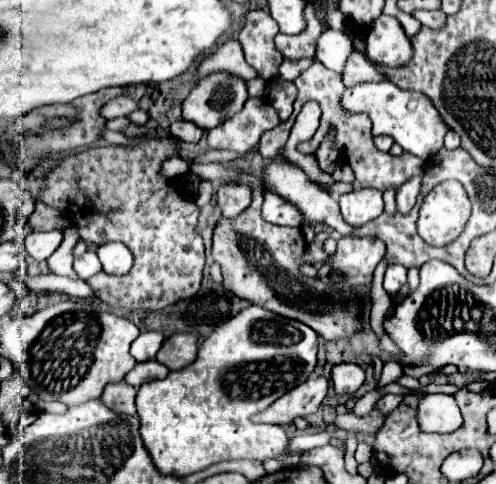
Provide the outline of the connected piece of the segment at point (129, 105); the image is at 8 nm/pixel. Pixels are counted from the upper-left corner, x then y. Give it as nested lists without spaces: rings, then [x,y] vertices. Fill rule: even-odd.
[[[118,96],[118,98],[112,98],[110,102],[106,102],[102,108],[100,108],[100,116],[110,120],[110,118],[118,118],[118,116],[128,116],[132,110],[136,110],[138,104],[128,98],[128,96]]]

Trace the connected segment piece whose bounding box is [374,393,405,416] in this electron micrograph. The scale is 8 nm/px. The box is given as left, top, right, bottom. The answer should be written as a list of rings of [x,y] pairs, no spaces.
[[[386,394],[378,400],[374,409],[380,410],[387,416],[390,412],[398,407],[398,405],[403,401],[405,395],[396,394]]]

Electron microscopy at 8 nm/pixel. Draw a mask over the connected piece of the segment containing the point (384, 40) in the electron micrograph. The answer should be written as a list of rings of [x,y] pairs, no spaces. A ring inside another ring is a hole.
[[[380,16],[366,34],[368,58],[384,66],[404,66],[412,58],[410,38],[404,34],[400,22],[392,16]]]

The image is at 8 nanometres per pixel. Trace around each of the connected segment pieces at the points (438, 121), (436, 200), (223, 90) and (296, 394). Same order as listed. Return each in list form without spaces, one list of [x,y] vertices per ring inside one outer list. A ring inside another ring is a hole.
[[[388,80],[380,84],[358,84],[342,94],[340,104],[348,114],[368,114],[372,120],[372,136],[388,134],[404,148],[404,152],[420,156],[422,160],[430,160],[444,146],[448,126],[430,100],[420,92],[402,90]]]
[[[454,180],[438,184],[422,202],[418,234],[432,246],[454,242],[470,218],[470,200]]]
[[[216,72],[216,74],[202,78],[192,88],[190,96],[182,104],[182,118],[188,122],[194,122],[202,130],[210,130],[210,128],[216,128],[218,124],[222,124],[224,120],[232,118],[236,112],[240,112],[246,100],[248,100],[248,92],[246,92],[244,80],[240,80],[228,72]]]
[[[314,374],[304,384],[292,388],[292,392],[286,392],[280,400],[276,400],[272,406],[260,412],[256,420],[280,426],[292,424],[294,418],[314,414],[320,408],[322,400],[326,398],[326,390],[328,390],[328,380],[324,376]]]

